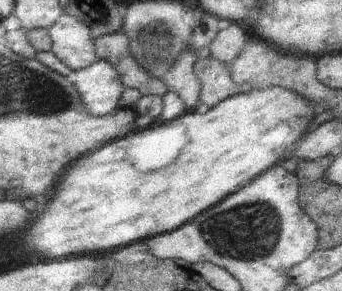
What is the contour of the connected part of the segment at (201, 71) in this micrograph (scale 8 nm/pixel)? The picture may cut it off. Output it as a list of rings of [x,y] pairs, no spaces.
[[[199,56],[194,64],[194,71],[202,82],[199,102],[207,104],[210,108],[226,98],[247,92],[251,88],[249,84],[235,84],[229,66],[215,57]]]

